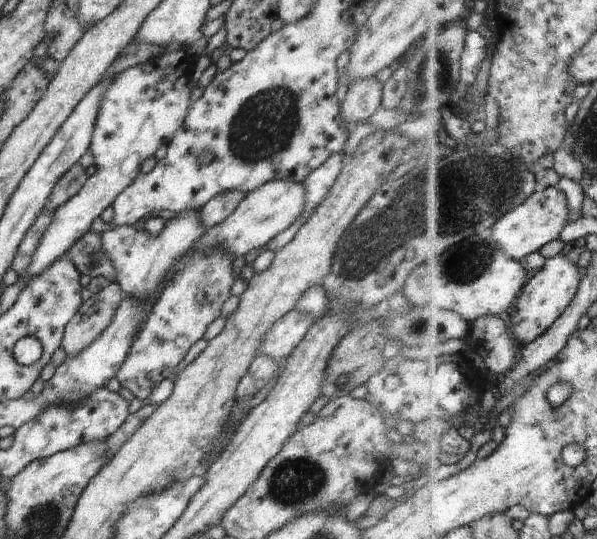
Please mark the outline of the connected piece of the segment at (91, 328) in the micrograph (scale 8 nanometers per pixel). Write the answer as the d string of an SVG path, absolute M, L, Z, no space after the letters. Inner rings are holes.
M114 282L82 302L64 330L62 347L67 357L77 356L107 328L123 299L119 282Z

